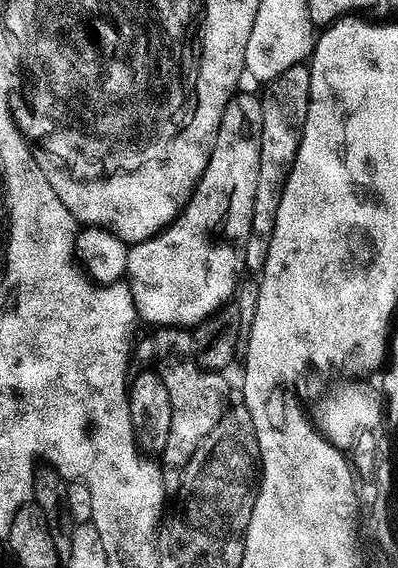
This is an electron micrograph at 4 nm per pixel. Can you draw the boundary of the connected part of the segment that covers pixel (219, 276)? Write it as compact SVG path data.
M236 92L227 100L221 115L221 123L215 132L203 174L191 192L191 198L163 229L143 241L134 242L127 251L126 280L135 300L135 312L152 327L195 327L216 312L224 303L232 300L239 269L244 268L243 252L251 234L253 195L257 191L259 170L259 134L261 115L259 97L256 94Z

